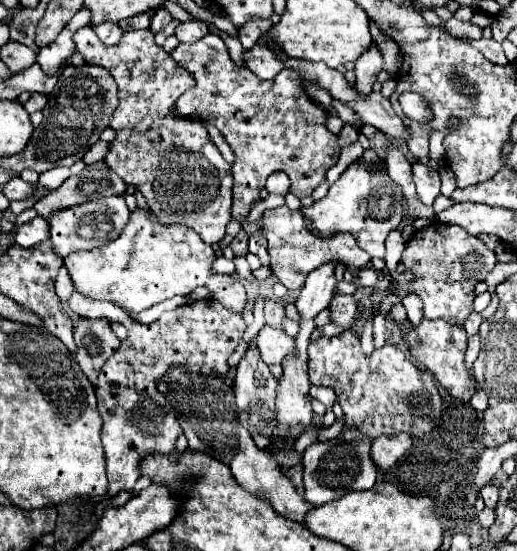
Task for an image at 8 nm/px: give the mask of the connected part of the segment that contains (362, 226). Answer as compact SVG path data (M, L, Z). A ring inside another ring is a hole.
M365 150L363 156L347 166L339 180L329 188L329 194L303 214L311 220L311 228L321 236L331 236L335 232L349 232L357 238L357 244L373 258L385 256L385 238L395 230L405 216L405 196L401 186L393 182L387 172L369 172L365 160L381 160L373 150Z

